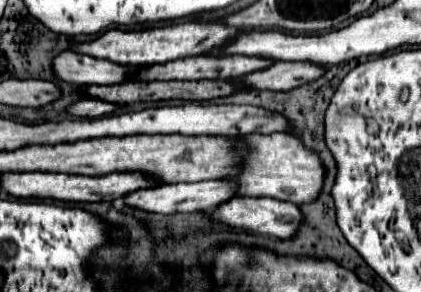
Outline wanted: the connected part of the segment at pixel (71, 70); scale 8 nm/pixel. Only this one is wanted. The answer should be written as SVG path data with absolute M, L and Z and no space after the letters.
M59 52L53 58L53 74L61 82L83 84L119 84L129 78L131 68L119 66L109 60L97 60L75 52Z

